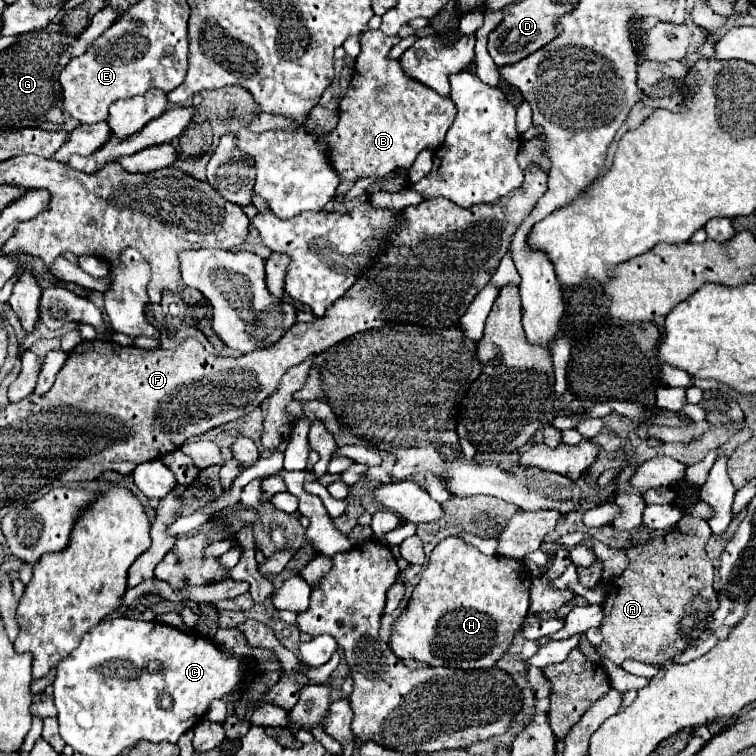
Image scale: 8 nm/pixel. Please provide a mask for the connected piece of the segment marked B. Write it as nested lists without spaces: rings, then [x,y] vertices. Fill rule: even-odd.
[[[369,29],[359,35],[361,53],[355,63],[355,73],[345,97],[339,103],[339,123],[327,135],[331,163],[345,181],[353,181],[363,175],[387,175],[395,169],[409,169],[423,149],[437,149],[443,143],[443,137],[455,119],[457,109],[449,97],[443,97],[431,87],[413,81],[413,77],[407,77],[407,73],[403,73],[399,59],[389,57],[391,47],[397,45],[399,41],[401,41],[399,35],[389,37],[379,29],[375,31]]]

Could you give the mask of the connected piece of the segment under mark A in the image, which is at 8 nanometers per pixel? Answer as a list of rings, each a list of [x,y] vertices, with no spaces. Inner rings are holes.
[[[685,515],[671,531],[655,537],[647,545],[629,549],[629,565],[623,575],[607,583],[607,597],[603,601],[603,621],[599,625],[603,633],[603,643],[595,651],[621,667],[623,661],[635,659],[653,667],[665,667],[675,663],[675,659],[691,647],[711,625],[713,613],[717,609],[717,593],[713,589],[713,563],[705,553],[711,529],[707,521],[693,519]]]

